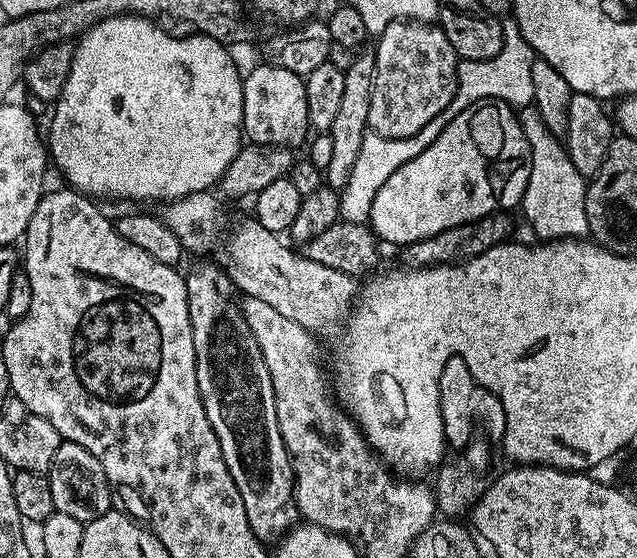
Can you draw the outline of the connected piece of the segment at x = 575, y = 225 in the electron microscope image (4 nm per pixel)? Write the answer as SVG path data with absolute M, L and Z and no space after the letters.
M536 108L522 109L519 117L525 139L531 148L531 176L521 197L520 213L525 213L530 228L541 237L538 239L584 239L589 234L585 207L587 179L578 172L575 164L571 164L571 156L565 149L562 139L547 132L547 124L543 124Z

